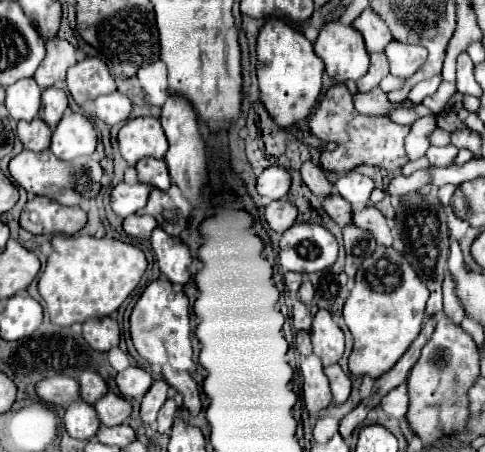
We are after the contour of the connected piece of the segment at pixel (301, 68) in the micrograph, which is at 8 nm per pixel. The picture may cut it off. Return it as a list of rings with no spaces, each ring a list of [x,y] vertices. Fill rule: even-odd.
[[[278,16],[268,18],[258,34],[256,58],[258,58],[256,76],[258,76],[260,100],[270,118],[274,120],[274,124],[290,128],[292,124],[306,120],[322,92],[324,62],[314,54],[314,48],[304,38],[304,34],[300,34],[294,26],[290,26],[286,20]]]

